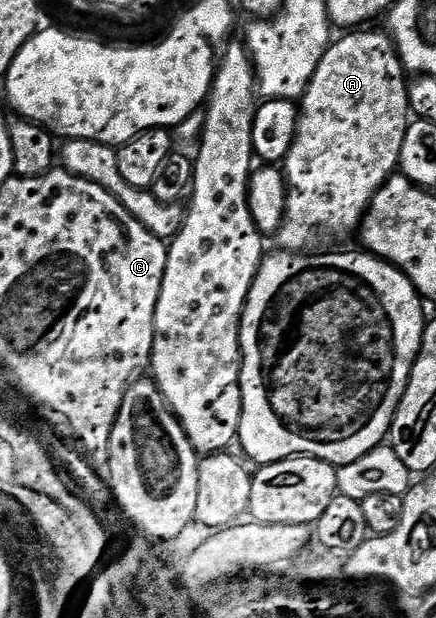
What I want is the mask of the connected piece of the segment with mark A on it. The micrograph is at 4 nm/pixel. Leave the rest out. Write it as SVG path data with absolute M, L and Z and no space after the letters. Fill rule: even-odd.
M350 30L342 37L335 39L331 43L330 49L320 58L320 66L316 66L316 74L312 74L310 84L306 87L306 92L300 98L300 111L298 114L298 129L294 135L292 146L288 150L284 161L285 180L289 192L286 200L286 213L281 226L276 233L278 240L277 247L283 252L305 253L307 250L314 250L318 243L325 236L346 236L349 232L357 233L366 212L370 208L372 198L384 186L384 182L395 175L399 167L398 159L400 150L404 146L404 134L412 123L412 113L410 110L410 90L408 87L408 73L402 66L402 59L398 56L398 47L394 45L394 37L389 31L366 32L370 30Z

